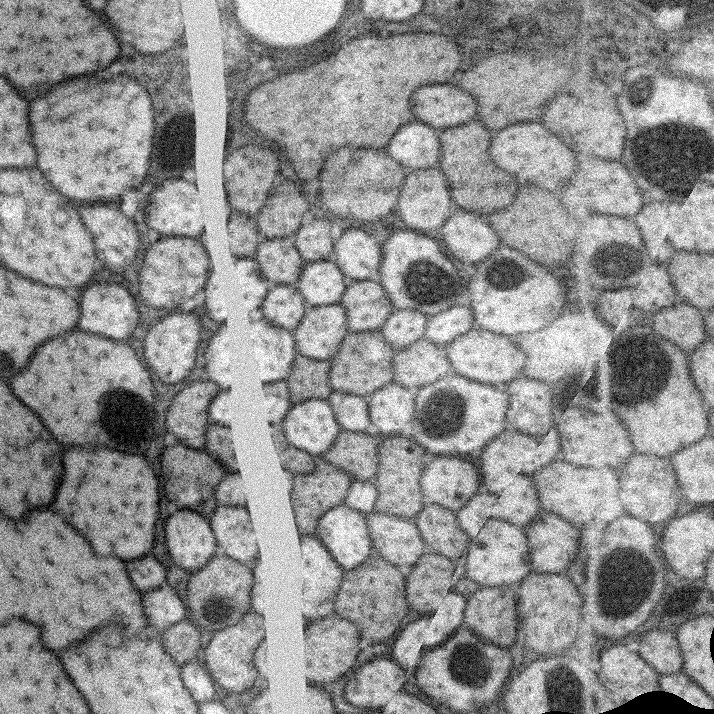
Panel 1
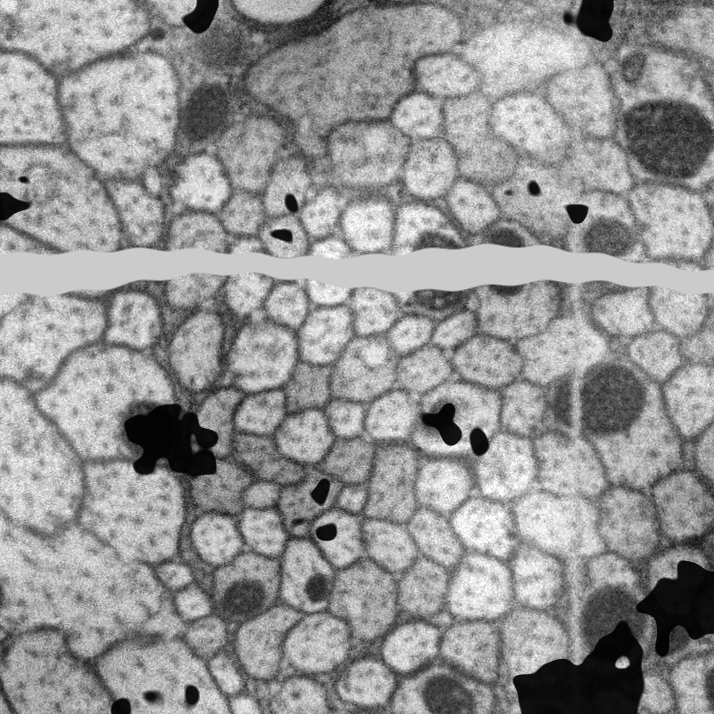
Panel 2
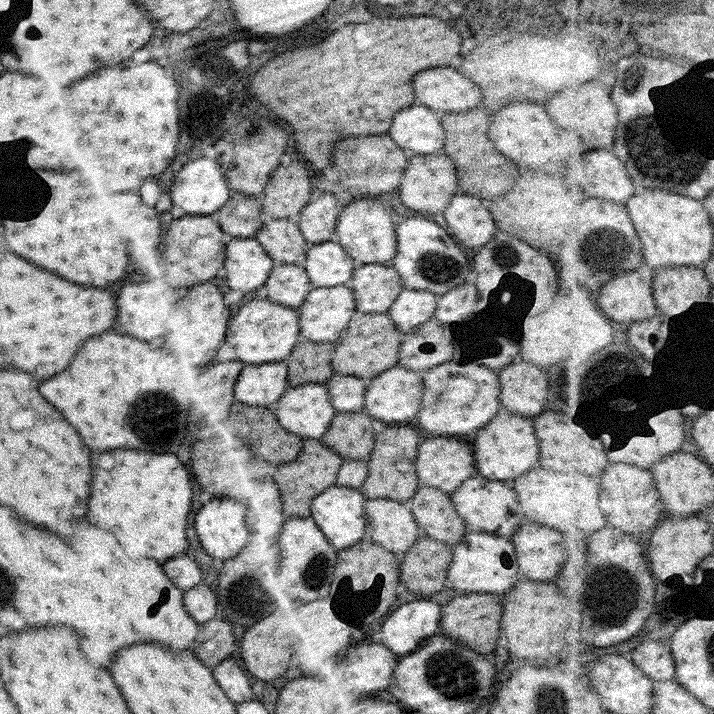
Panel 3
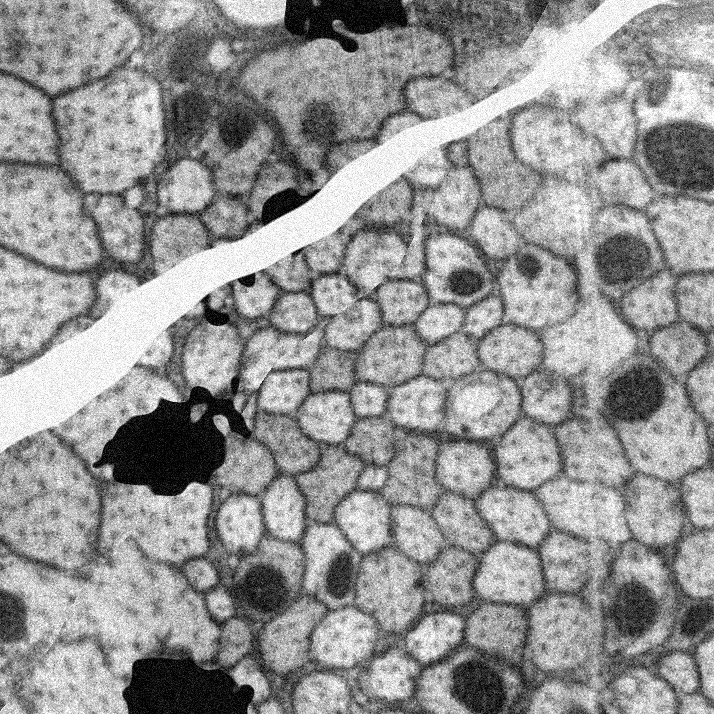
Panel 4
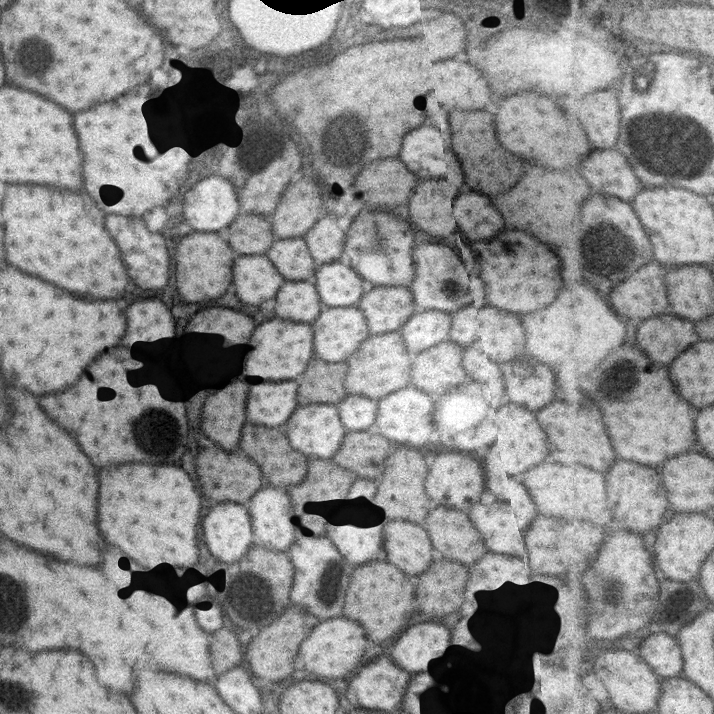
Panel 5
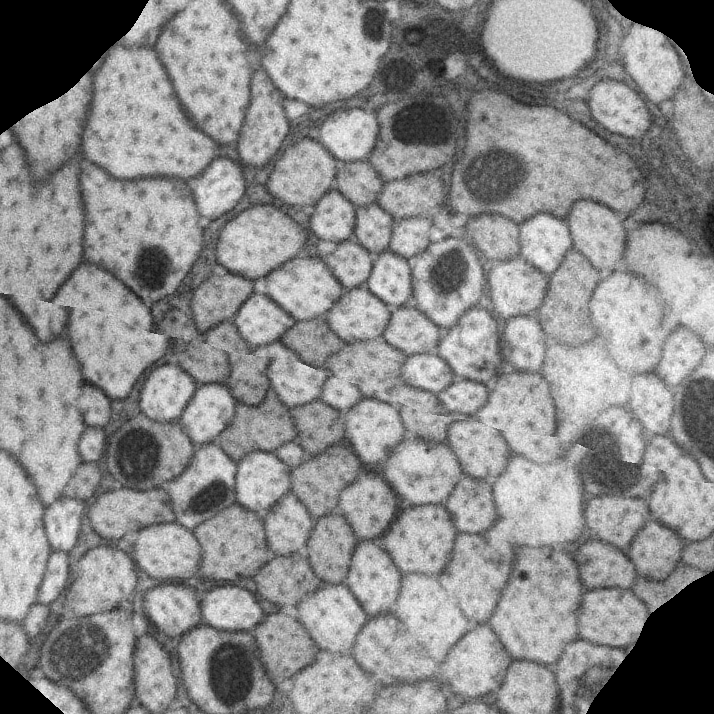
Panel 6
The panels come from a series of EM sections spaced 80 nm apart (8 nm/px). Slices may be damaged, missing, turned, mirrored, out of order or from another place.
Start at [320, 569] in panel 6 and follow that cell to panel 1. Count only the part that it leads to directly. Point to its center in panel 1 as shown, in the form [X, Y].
[436, 526]

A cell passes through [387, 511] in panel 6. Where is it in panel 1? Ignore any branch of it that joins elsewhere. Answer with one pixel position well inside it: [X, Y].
[447, 482]

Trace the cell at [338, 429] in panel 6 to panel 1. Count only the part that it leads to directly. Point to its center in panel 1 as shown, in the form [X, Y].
[356, 454]

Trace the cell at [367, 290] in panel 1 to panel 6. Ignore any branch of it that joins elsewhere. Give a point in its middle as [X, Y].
[408, 331]

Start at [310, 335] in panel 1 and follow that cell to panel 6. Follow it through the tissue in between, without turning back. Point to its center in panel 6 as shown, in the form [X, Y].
[358, 314]

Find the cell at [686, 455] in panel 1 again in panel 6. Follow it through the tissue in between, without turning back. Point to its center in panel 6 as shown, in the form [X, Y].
[529, 697]

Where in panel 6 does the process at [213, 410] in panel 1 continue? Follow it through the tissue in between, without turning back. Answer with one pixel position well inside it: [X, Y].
[259, 320]

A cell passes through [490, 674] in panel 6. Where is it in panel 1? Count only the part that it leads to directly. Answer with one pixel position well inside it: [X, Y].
[649, 488]

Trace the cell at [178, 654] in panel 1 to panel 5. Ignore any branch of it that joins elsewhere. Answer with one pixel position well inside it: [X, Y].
[224, 651]

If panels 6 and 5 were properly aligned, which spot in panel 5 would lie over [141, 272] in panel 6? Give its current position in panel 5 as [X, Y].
[151, 446]

